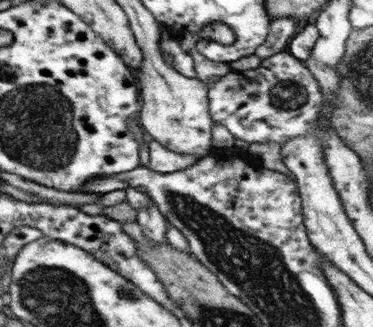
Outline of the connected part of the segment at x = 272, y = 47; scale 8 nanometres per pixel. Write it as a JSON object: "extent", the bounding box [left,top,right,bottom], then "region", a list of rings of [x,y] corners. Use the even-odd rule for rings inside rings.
{"extent":[255,17,298,60],"region":[[[282,17],[271,20],[269,36],[255,50],[255,55],[262,60],[268,59],[269,56],[284,52],[290,38],[296,34],[296,25],[298,20],[294,17]]]}

